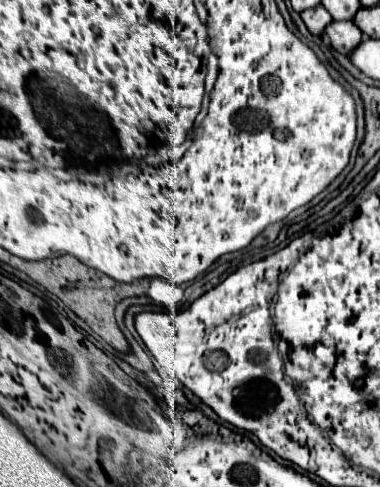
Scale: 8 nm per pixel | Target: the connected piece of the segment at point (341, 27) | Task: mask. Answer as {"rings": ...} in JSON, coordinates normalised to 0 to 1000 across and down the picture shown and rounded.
{"rings":[[[874,43],[853,68],[868,76],[874,97],[900,113],[921,113],[921,105],[953,84],[953,68],[926,43]]]}

